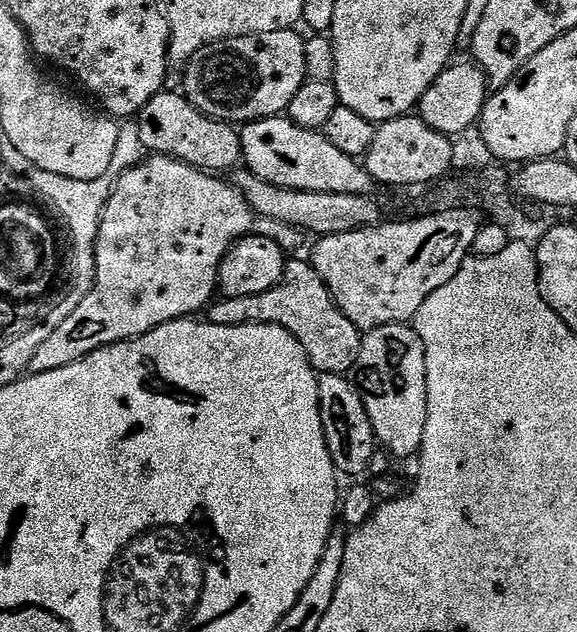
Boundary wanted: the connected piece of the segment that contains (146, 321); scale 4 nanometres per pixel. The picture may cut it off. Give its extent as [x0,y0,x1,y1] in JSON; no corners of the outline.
[30,154,254,373]

